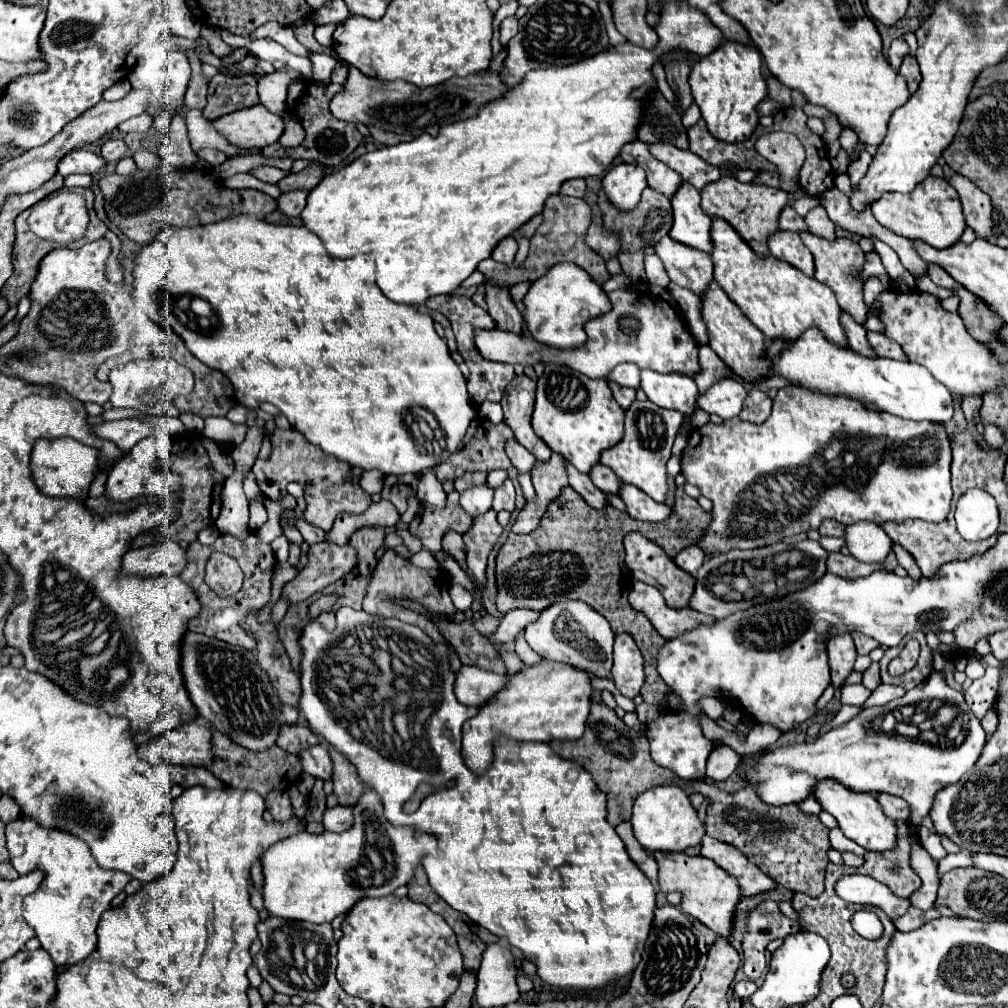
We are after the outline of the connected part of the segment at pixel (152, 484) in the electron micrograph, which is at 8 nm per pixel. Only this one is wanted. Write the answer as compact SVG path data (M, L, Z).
M148 436L148 438L140 440L122 460L118 460L114 464L114 468L110 470L108 480L106 480L106 496L110 500L132 500L132 498L138 498L142 494L164 496L168 490L174 492L178 488L178 480L180 480L178 476L158 470L156 440L154 440L154 436Z

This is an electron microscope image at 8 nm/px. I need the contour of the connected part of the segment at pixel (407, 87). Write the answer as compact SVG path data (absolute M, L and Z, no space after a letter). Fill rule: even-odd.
M350 66L342 92L338 92L330 102L330 112L338 120L350 124L376 126L388 132L410 134L410 136L422 136L422 134L436 136L444 124L476 116L478 108L490 100L496 100L500 92L506 92L506 86L500 82L498 74L490 74L490 72L474 74L466 78L454 78L448 80L446 84L420 90L402 80L396 82L372 80L364 76L358 68Z

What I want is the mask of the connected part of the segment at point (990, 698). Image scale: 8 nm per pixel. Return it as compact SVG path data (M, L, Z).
M988 666L986 674L980 680L974 680L972 686L964 692L966 704L970 706L970 710L974 712L974 716L978 720L982 720L986 716L986 712L994 706L1000 676L1002 676L1002 668L990 668Z

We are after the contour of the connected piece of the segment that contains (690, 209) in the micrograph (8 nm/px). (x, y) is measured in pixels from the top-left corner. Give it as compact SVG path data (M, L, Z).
M682 182L680 190L672 198L674 208L674 226L670 236L678 242L712 254L712 236L710 236L710 216L700 208L700 192L688 182Z

